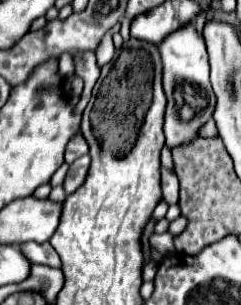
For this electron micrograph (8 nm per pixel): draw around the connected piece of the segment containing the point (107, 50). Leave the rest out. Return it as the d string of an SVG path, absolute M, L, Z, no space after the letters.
M112 30L105 34L101 44L99 44L95 52L95 55L97 58L97 64L100 68L103 67L107 62L114 59L115 47L112 40Z

